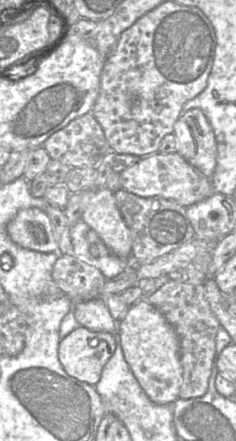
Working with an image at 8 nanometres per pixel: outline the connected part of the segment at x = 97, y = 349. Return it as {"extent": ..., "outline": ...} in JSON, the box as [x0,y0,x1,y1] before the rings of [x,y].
{"extent":[58,326,115,386],"outline":[[[78,326],[61,339],[58,359],[68,375],[95,386],[115,349],[115,334]]]}

